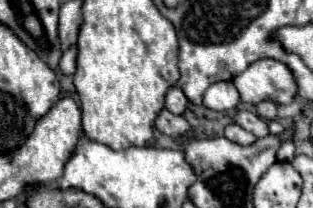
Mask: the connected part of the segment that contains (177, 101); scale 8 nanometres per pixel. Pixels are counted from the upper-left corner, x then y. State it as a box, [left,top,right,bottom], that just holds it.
[166,88,188,114]

